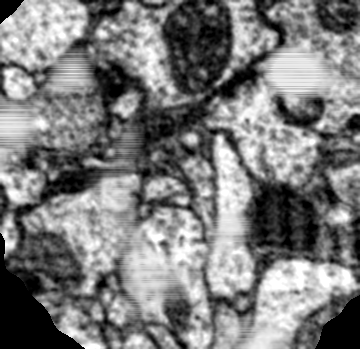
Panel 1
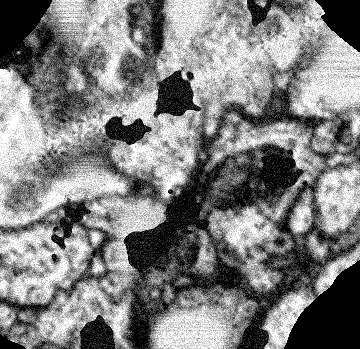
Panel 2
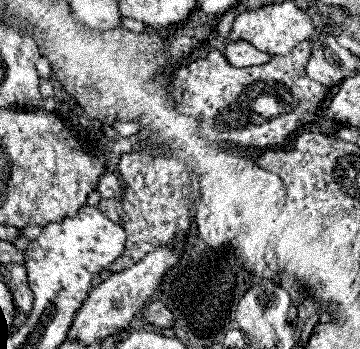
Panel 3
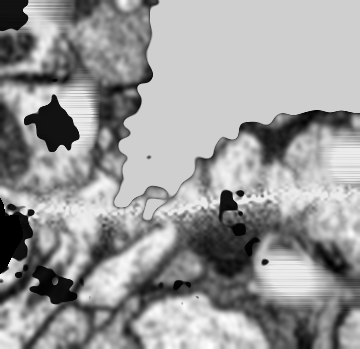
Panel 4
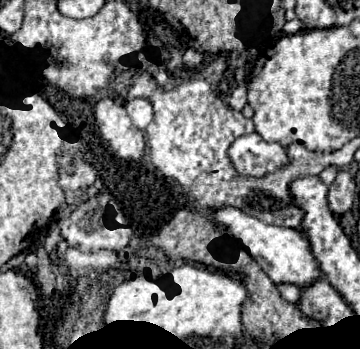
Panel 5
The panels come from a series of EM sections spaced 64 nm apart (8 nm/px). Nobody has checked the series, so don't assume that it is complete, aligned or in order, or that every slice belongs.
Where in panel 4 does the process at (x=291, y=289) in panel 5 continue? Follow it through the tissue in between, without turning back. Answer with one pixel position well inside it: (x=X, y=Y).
(x=101, y=317)

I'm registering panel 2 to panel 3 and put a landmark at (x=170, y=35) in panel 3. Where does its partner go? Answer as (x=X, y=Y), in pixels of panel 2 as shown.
(x=269, y=297)

